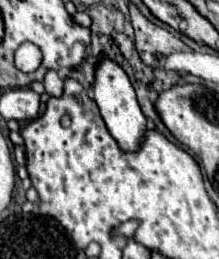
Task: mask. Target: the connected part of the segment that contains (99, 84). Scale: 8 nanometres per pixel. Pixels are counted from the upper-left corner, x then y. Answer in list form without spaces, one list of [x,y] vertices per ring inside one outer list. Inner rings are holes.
[[[100,55],[100,63],[94,69],[94,101],[102,113],[102,119],[110,131],[110,135],[118,141],[124,151],[136,151],[138,143],[142,143],[142,131],[146,131],[146,117],[136,101],[134,87],[126,75],[126,71],[108,55]]]

